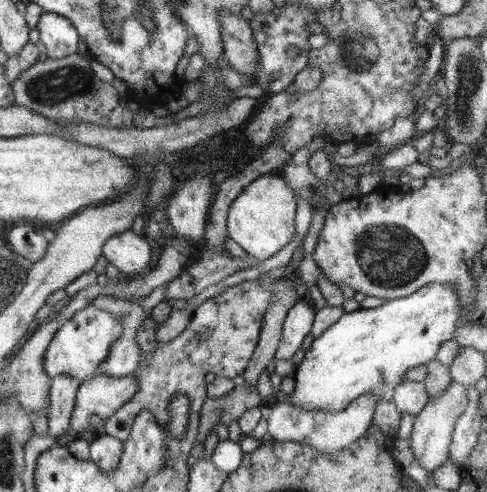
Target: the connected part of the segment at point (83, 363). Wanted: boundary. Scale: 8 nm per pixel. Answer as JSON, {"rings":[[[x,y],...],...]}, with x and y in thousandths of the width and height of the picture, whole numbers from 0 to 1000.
{"rings":[[[189,620],[152,634],[150,640],[113,675],[97,705],[90,736],[92,760],[103,768],[144,764],[162,780],[203,760],[201,744],[222,728],[228,699],[251,679],[248,650]]]}

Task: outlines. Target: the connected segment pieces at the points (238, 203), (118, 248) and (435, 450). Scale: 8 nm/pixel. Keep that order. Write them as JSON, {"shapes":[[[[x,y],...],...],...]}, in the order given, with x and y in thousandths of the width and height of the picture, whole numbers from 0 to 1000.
{"shapes":[[[[571,350],[563,354],[546,352],[532,358],[513,374],[507,374],[472,417],[466,439],[466,470],[470,482],[485,492],[485,496],[491,496],[509,516],[524,520],[530,533],[554,524],[565,512],[571,512],[587,500],[604,476],[608,476],[608,465],[604,465],[608,413],[610,407],[602,386]]],[[[269,465],[228,480],[211,496],[211,520],[244,553],[298,557],[320,541],[320,498]]],[[[932,774],[920,785],[920,793],[912,801],[899,805],[899,809],[883,809],[869,833],[850,846],[846,884],[840,890],[842,911],[850,931],[881,963],[897,951],[908,951],[908,945],[920,935],[922,907],[936,858],[957,835],[961,817],[959,789]]]]}

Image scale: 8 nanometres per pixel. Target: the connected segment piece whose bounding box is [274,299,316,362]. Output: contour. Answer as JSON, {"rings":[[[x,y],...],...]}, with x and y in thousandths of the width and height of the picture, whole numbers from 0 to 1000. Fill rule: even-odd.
{"rings":[[[632,608],[616,610],[591,628],[563,736],[598,732],[620,705],[624,687],[639,673],[647,632]]]}

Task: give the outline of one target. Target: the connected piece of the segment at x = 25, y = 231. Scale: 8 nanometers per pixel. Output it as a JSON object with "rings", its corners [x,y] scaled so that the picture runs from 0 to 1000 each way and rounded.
{"rings":[[[53,455],[27,459],[10,488],[14,500],[29,504],[49,526],[74,533],[82,528],[97,510],[99,490],[90,482],[90,461]]]}

